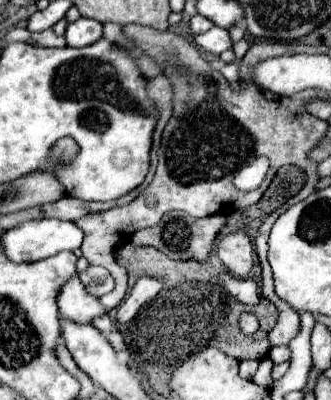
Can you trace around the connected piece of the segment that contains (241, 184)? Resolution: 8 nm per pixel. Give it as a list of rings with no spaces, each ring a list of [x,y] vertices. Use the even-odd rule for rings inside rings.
[[[256,158],[250,166],[242,168],[236,178],[234,178],[234,184],[236,188],[240,190],[254,190],[260,186],[260,182],[264,180],[266,176],[266,170],[268,170],[268,160],[266,158]]]

